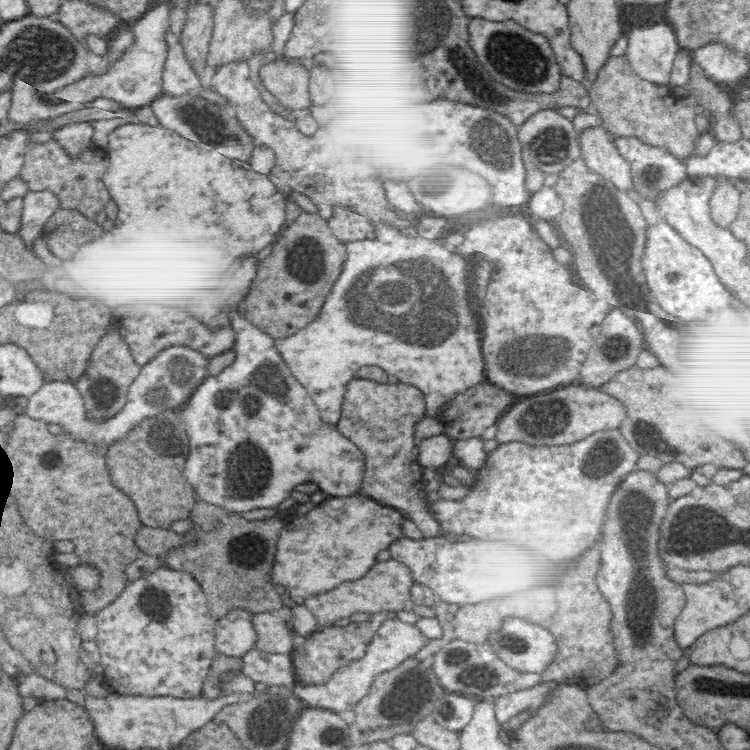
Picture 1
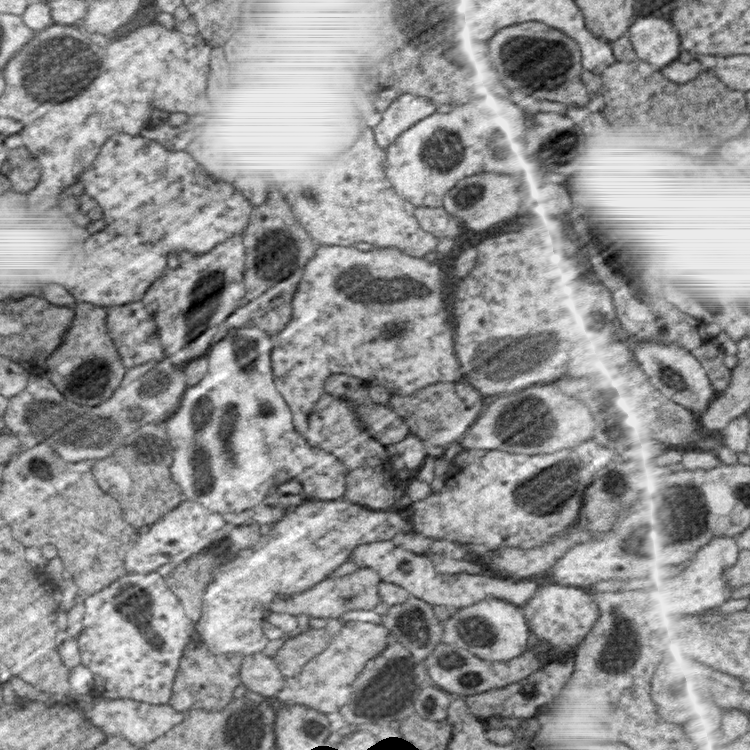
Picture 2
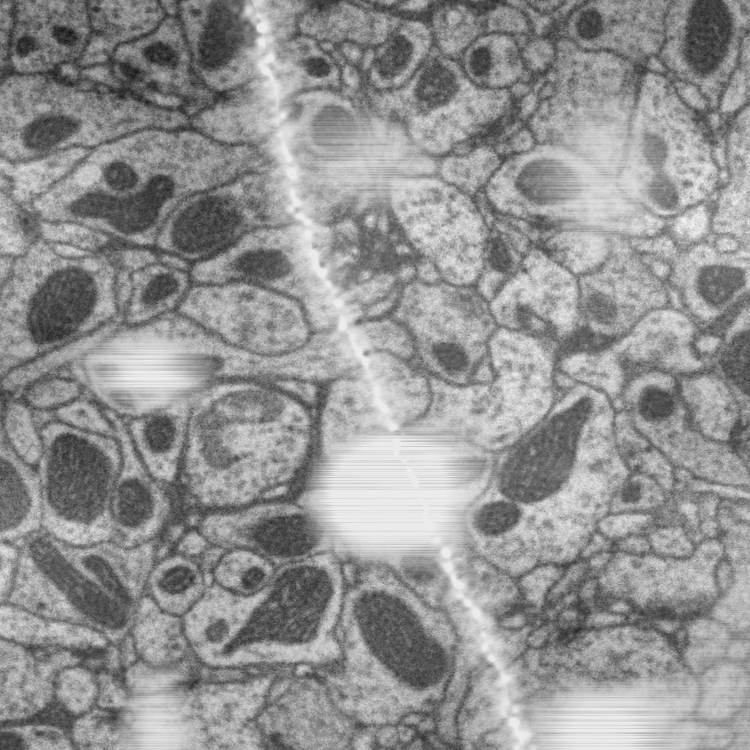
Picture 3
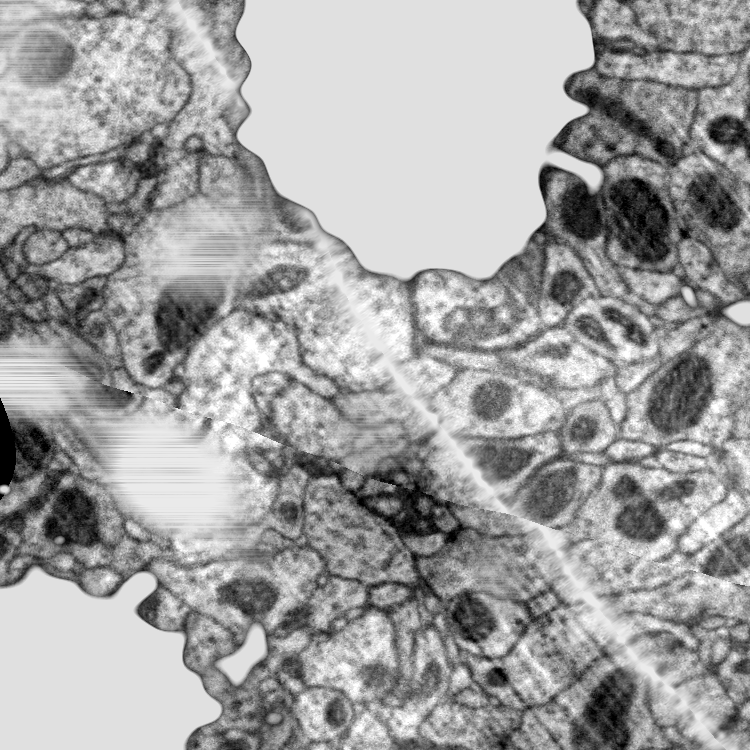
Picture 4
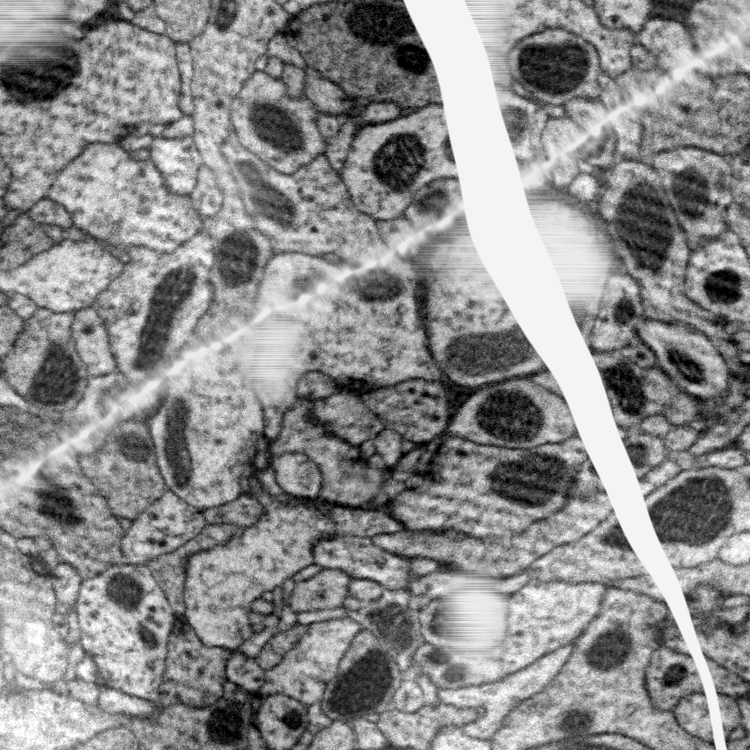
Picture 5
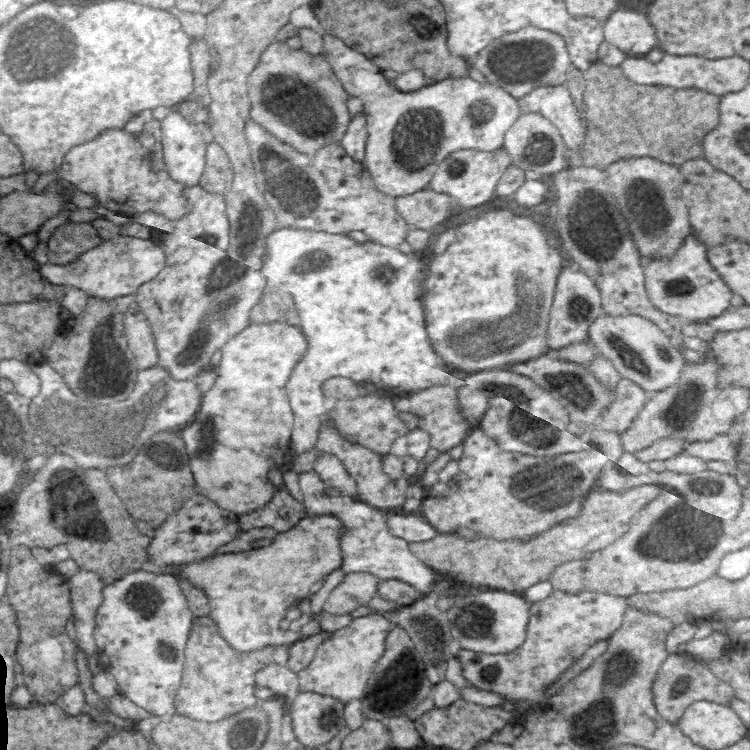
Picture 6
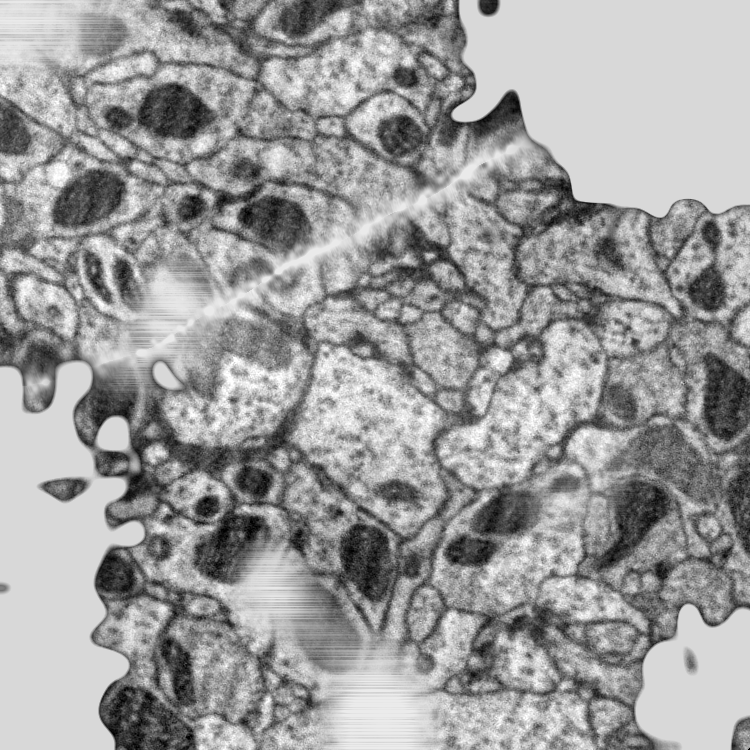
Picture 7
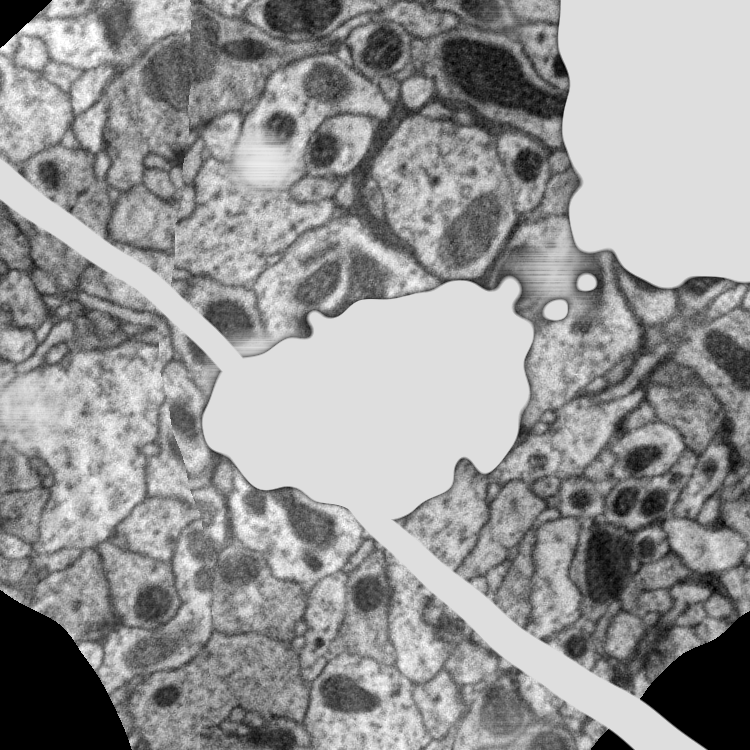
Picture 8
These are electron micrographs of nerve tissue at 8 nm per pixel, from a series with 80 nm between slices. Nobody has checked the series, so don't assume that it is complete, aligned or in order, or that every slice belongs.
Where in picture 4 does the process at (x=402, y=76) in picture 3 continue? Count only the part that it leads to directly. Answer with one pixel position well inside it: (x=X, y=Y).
(x=433, y=670)

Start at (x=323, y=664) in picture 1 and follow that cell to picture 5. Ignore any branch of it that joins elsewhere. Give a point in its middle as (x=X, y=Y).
(x=274, y=651)

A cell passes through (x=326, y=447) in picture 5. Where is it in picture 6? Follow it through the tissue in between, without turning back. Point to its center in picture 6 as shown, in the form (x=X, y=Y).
(x=373, y=487)

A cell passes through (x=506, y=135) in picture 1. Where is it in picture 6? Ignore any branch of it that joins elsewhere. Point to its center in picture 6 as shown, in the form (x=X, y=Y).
(x=409, y=134)

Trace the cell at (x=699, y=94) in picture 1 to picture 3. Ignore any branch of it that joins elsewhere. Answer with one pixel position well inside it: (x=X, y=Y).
(x=99, y=586)

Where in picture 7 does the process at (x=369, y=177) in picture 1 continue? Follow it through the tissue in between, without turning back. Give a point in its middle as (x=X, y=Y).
(x=337, y=538)

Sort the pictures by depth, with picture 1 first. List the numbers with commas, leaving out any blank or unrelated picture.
1, 8, 2, 5, 6, 7, 4, 3

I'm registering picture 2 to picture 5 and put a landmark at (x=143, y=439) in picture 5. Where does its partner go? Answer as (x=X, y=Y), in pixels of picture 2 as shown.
(x=161, y=444)

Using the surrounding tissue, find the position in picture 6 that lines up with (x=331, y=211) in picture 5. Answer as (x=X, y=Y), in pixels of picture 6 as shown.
(x=350, y=187)

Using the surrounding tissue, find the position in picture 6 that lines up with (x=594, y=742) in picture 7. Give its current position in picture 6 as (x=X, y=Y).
(x=4, y=129)

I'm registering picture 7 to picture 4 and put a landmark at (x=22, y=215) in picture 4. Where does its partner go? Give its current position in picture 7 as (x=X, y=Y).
(x=618, y=673)

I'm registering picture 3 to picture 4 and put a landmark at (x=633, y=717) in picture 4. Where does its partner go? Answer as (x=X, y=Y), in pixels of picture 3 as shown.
(x=196, y=28)

